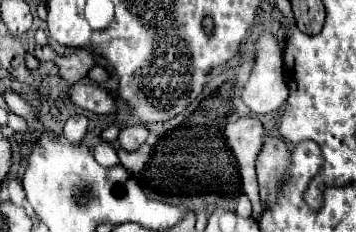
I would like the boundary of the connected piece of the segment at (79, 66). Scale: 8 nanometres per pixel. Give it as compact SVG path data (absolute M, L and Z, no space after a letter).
M77 49L67 57L55 57L55 65L59 67L63 79L67 79L69 83L79 83L95 65L95 57L89 49Z

